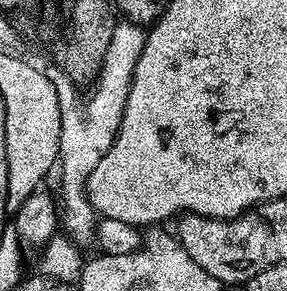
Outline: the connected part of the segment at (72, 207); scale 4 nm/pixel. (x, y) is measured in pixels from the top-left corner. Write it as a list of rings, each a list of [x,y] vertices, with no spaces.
[[[131,21],[117,22],[114,37],[110,37],[110,45],[106,49],[104,64],[100,67],[98,78],[91,88],[93,91],[89,93],[88,99],[80,100],[80,95],[76,92],[79,90],[77,90],[67,74],[59,73],[60,75],[58,75],[56,73],[52,75],[52,84],[58,93],[58,101],[66,108],[62,113],[62,137],[60,138],[60,158],[58,160],[58,175],[60,171],[58,199],[62,204],[62,227],[63,230],[65,227],[66,230],[64,231],[67,237],[77,245],[85,245],[84,243],[88,242],[91,244],[96,233],[98,216],[88,200],[88,178],[90,173],[94,173],[98,161],[102,161],[102,157],[106,157],[110,145],[114,145],[114,137],[120,128],[126,97],[134,77],[134,67],[138,65],[138,57],[142,57],[145,34],[145,28],[141,24]]]

